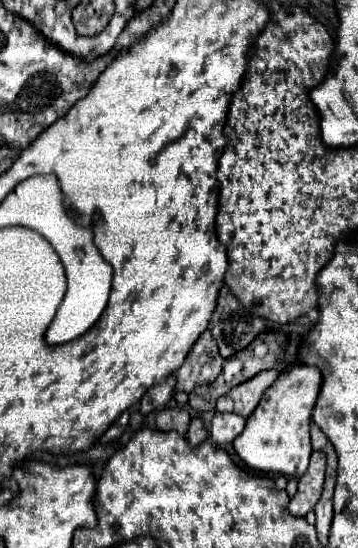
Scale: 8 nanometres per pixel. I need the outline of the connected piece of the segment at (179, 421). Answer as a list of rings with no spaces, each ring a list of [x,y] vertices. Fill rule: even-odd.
[[[179,407],[159,411],[157,419],[155,419],[159,431],[177,431],[179,435],[187,433],[189,421],[191,421],[191,413],[185,411],[185,409],[179,409]]]

